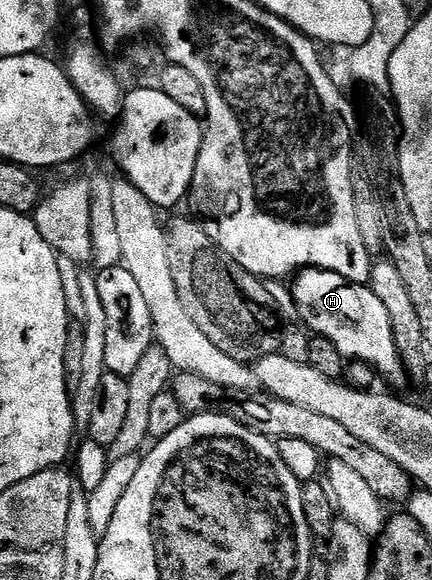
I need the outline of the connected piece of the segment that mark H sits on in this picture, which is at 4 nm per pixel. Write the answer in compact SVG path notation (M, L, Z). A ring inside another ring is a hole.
M317 267L301 270L295 279L292 299L300 314L299 322L309 332L325 335L343 353L345 360L368 363L394 386L400 387L406 383L404 362L396 352L390 313L386 313L386 305L374 297L371 286L352 283L338 273L319 271Z

